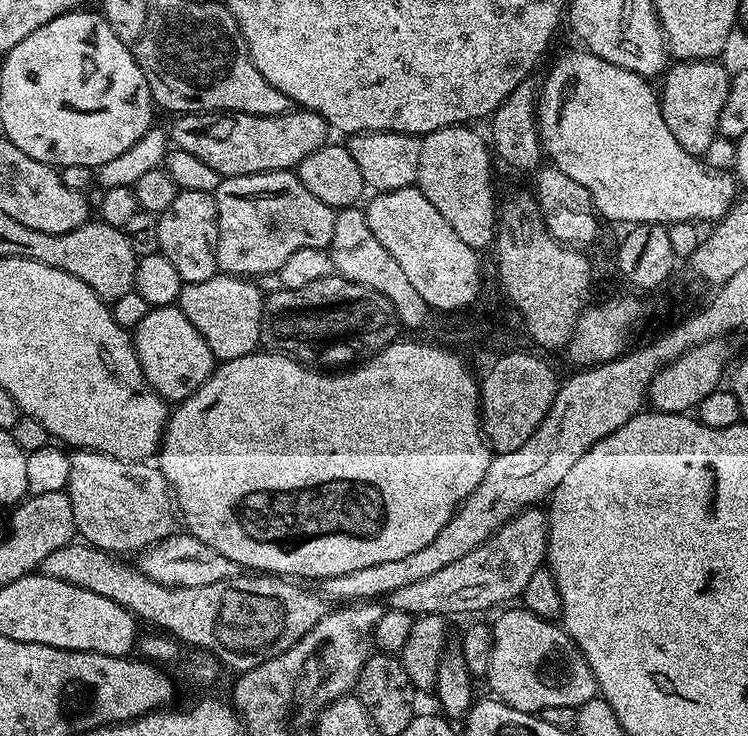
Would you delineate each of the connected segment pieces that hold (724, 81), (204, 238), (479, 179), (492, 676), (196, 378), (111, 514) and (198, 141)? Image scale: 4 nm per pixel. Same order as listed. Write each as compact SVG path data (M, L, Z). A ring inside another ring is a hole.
M676 60L663 73L664 85L659 85L658 95L662 118L686 154L700 158L718 140L718 118L726 106L726 94L732 85L732 76L722 65L710 60Z
M182 190L170 202L170 206L159 213L158 246L159 255L170 258L174 270L178 270L181 281L185 284L206 282L217 275L216 243L218 226L216 225L216 198L213 193L198 190Z
M453 126L429 132L421 139L418 178L415 187L450 222L454 234L477 250L491 245L496 238L498 196L492 193L492 164L489 145L472 126ZM489 156L489 157L488 157Z
M523 606L509 607L509 612L504 612L497 618L496 624L491 625L492 630L492 653L490 654L490 666L488 667L488 675L486 677L486 683L492 687L491 695L495 699L502 700L508 704L514 710L522 710L523 712L531 712L538 714L542 710L546 710L546 706L570 706L571 708L581 708L586 702L590 702L596 695L598 695L598 689L596 687L596 679L594 674L590 670L590 666L586 662L586 658L582 654L582 650L573 642L570 638L570 634L555 620L543 620L536 616L530 610Z
M179 306L149 307L146 318L142 318L142 322L138 322L131 337L132 345L136 347L136 357L140 363L144 381L166 402L179 402L185 400L190 394L194 394L194 390L198 390L198 386L202 386L202 382L210 379L213 368L218 364L206 338L202 338L202 334L198 334L198 330L194 330L190 318L186 318L186 314L182 314Z
M78 448L71 453L66 491L73 507L76 535L83 543L92 544L103 552L136 554L177 531L178 512L168 480L159 467L150 465L119 460L88 448Z
M289 110L281 116L186 112L177 115L175 120L176 125L170 128L171 143L201 159L222 178L295 169L306 154L314 154L330 136L326 121L318 113L307 110Z

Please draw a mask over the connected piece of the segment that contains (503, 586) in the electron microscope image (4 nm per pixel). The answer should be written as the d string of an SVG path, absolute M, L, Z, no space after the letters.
M540 506L528 508L503 524L482 546L470 550L470 554L462 554L458 562L450 562L450 566L442 566L442 570L427 578L392 591L386 602L389 608L415 617L438 614L445 618L451 617L450 614L480 612L496 604L508 604L522 596L530 574L545 563L547 555L548 513Z

